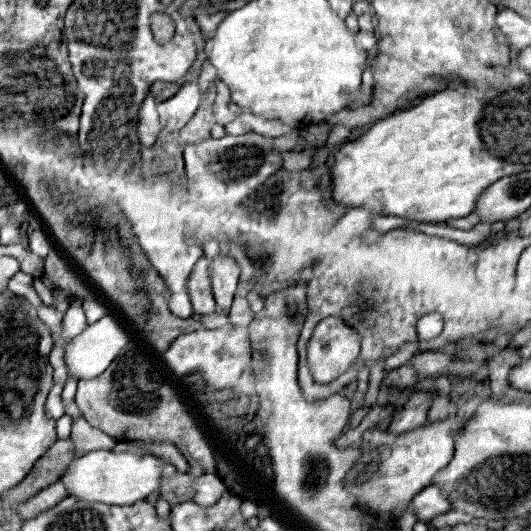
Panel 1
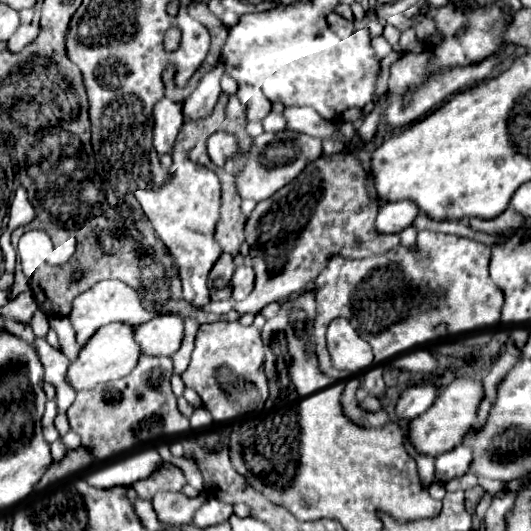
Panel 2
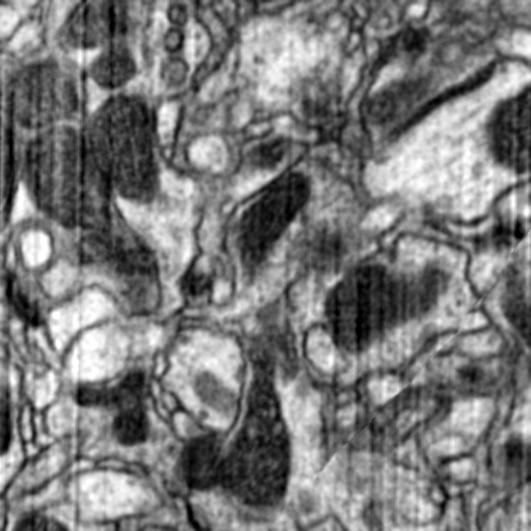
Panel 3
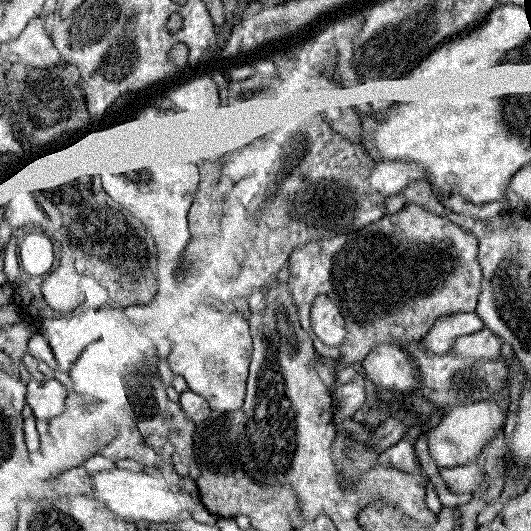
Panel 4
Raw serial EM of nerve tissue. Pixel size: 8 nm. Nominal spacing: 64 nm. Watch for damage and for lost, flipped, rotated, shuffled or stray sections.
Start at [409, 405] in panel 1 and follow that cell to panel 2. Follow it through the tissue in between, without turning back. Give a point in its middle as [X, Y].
[417, 399]

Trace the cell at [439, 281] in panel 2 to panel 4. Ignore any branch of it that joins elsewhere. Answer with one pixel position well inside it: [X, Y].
[387, 286]

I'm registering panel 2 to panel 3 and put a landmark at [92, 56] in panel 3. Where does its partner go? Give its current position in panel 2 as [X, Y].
[91, 57]

